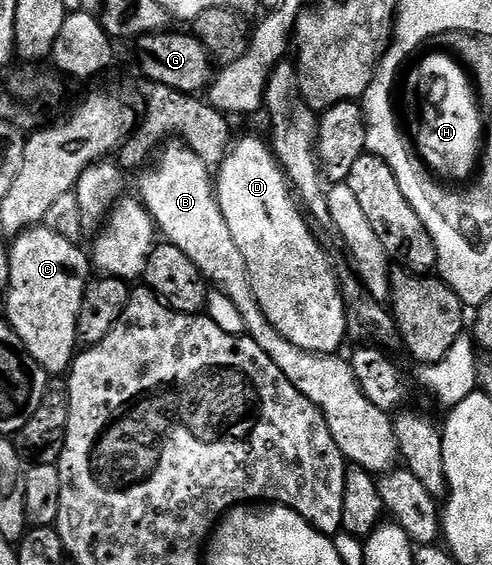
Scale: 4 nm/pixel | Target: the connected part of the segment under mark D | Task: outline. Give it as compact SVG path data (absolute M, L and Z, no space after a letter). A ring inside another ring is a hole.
M256 136L233 139L219 171L215 173L214 187L222 218L226 218L226 226L230 226L234 242L238 242L242 258L246 258L248 277L264 316L275 326L278 334L282 334L282 338L302 350L316 352L320 356L339 353L350 325L350 313L340 291L340 281L334 268L332 272L332 264L323 246L316 241L313 225L306 219L269 141L259 140Z

